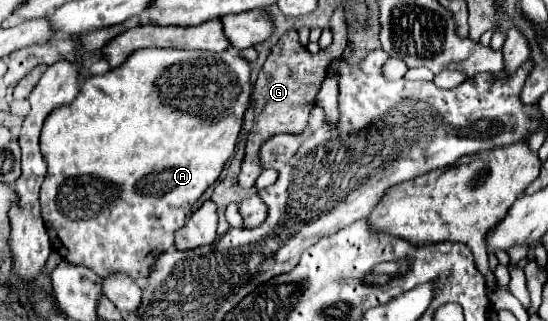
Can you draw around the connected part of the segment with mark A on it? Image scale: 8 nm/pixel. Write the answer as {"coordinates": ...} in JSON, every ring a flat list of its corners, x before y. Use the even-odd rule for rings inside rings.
{"coordinates":[[148,48,148,50,134,52,122,66,112,68,106,74,86,78,80,86,78,96,70,104,62,104,48,114,48,118,44,120,42,136,40,136,40,150,42,150,42,156,48,164,46,178,44,178,42,188,40,188,40,208,42,208,42,218,46,224,46,230,48,230,50,240,52,240,52,248,64,260,70,260,72,264,86,266,104,278,108,278,114,272,128,274,132,280,146,278,150,274,152,266,156,264,158,256,174,246,174,232,184,226,186,216,192,210,194,202,204,194,204,190,208,186,212,186,216,182,216,178,222,172,222,166,232,156,250,94,252,94,250,66,234,50,212,54,212,52]]}

